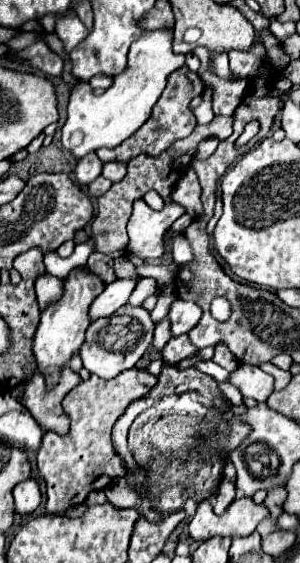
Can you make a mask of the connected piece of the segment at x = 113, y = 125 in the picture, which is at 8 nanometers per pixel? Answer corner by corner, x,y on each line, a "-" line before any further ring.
146,31
138,41
132,43
126,69
114,77
112,87
108,87
102,95
94,95
90,83
78,81
72,87
68,119
62,127
62,147
68,149
76,159
82,159
86,153
98,151
102,147
118,147
140,125
146,123
154,103
166,87
166,77
184,63
186,55
176,55
172,51
172,31

